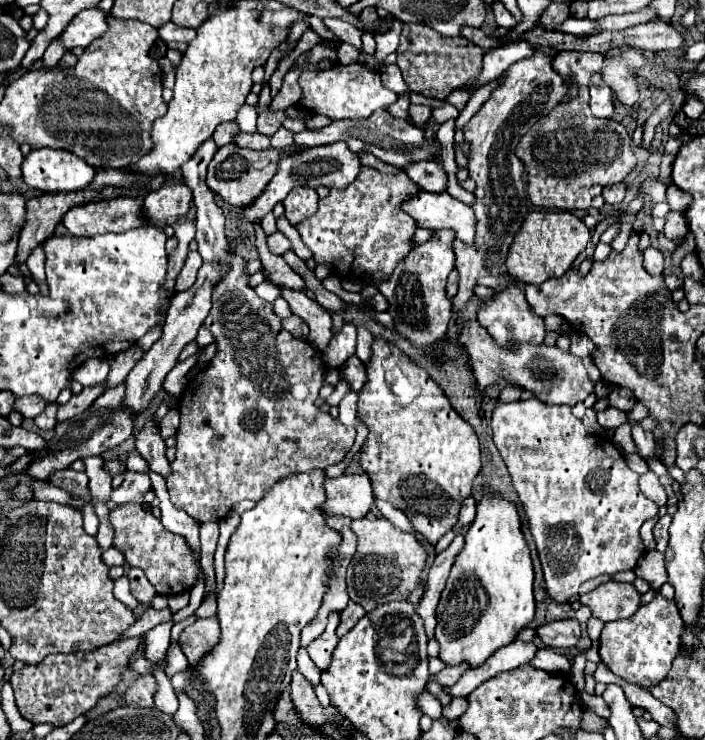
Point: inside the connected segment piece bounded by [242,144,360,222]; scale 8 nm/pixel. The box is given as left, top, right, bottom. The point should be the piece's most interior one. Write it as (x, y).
(336, 165)

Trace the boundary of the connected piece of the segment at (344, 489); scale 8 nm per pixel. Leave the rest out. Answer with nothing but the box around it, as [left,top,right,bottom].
[324,474,376,518]

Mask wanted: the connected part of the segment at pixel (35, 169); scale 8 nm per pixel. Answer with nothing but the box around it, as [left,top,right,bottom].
[22,148,96,192]

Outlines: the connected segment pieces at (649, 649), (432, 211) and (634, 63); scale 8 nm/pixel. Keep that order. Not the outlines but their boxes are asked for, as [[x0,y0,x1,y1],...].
[[600,596,682,688],[404,190,476,244],[600,48,644,104]]

